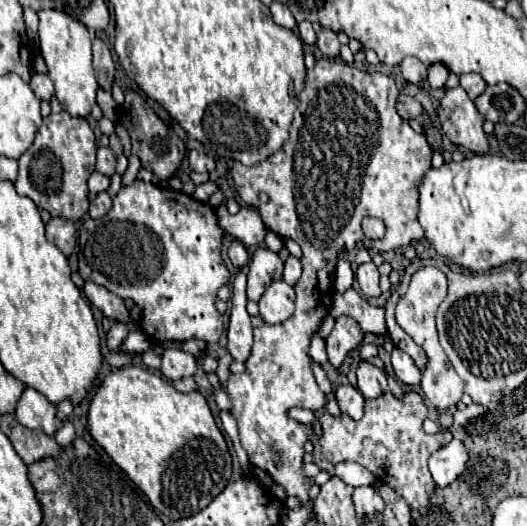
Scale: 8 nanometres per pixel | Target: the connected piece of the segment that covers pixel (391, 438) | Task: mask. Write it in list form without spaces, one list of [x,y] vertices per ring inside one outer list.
[[[386,393],[378,399],[368,399],[364,407],[364,417],[360,421],[350,419],[348,415],[332,417],[324,413],[320,417],[322,437],[320,447],[326,459],[332,463],[354,461],[370,469],[382,483],[390,485],[398,495],[406,499],[406,503],[414,509],[428,505],[434,481],[428,469],[428,460],[434,451],[442,447],[442,433],[426,435],[422,431],[422,421],[426,419],[428,409],[418,393],[406,393],[402,401],[398,401],[392,393]]]

